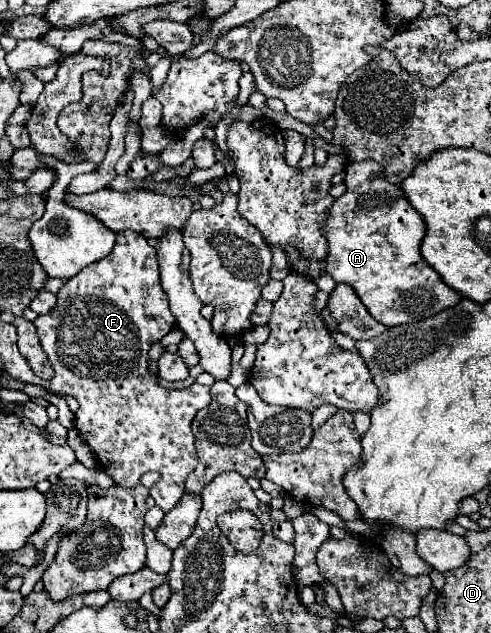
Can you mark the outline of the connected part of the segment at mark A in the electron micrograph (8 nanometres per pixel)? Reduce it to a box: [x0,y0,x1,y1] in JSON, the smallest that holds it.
[324,160,462,326]

